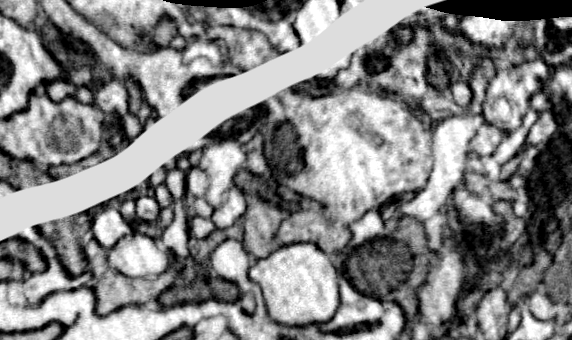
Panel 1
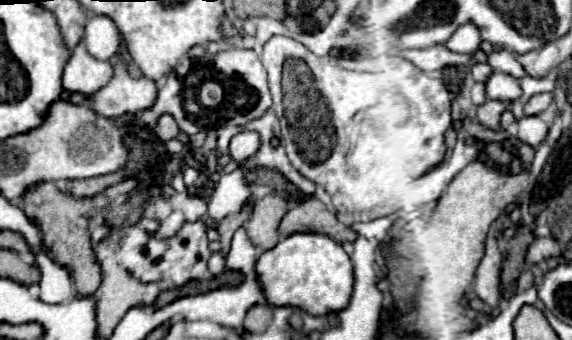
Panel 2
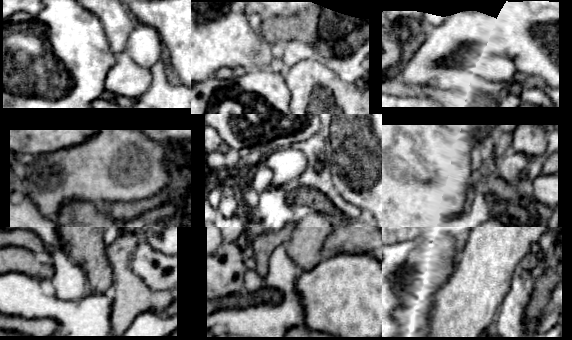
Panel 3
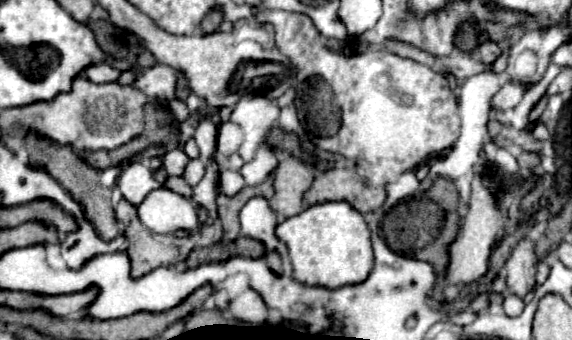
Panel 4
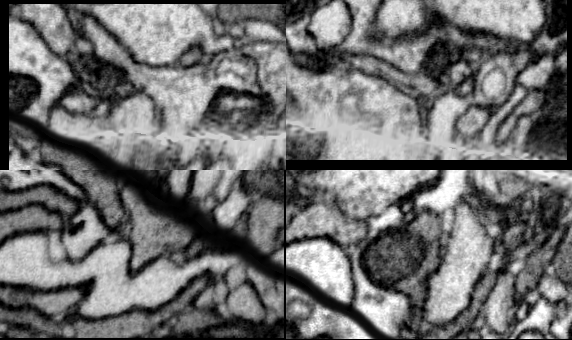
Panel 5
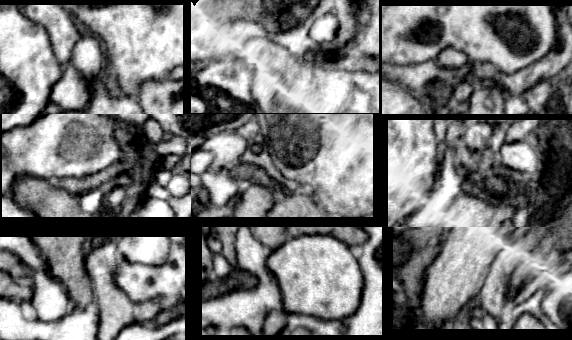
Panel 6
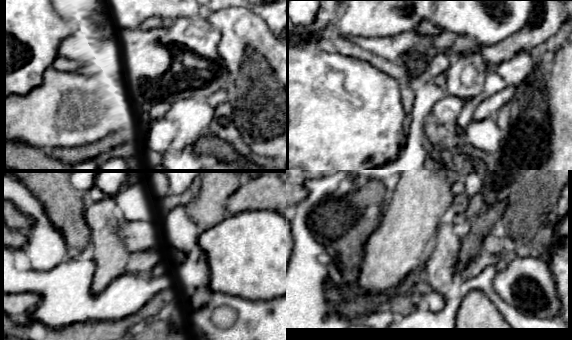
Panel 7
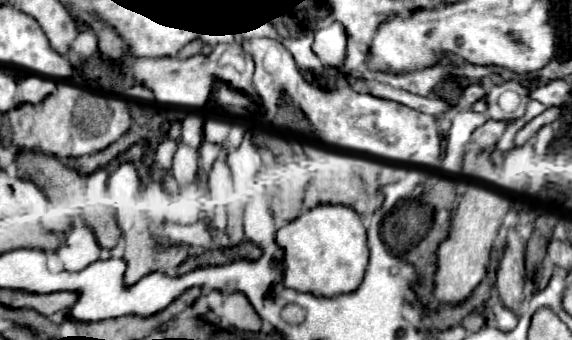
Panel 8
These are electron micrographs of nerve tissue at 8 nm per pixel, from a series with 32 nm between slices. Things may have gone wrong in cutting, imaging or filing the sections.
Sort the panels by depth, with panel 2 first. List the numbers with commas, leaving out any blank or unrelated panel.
2, 3, 6, 7, 8, 5, 4, 1

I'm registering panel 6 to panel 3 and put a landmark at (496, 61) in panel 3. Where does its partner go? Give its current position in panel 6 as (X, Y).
(450, 51)

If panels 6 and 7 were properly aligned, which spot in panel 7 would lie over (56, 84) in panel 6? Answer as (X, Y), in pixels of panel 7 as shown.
(61, 39)

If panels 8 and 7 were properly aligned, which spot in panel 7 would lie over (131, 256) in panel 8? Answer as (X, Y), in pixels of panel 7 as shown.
(103, 254)

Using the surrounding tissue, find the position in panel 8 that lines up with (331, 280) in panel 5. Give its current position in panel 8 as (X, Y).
(347, 250)

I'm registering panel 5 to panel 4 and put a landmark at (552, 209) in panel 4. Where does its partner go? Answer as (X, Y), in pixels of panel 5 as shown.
(536, 242)

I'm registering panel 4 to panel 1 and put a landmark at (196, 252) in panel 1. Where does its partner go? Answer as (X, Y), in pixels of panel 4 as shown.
(224, 208)

